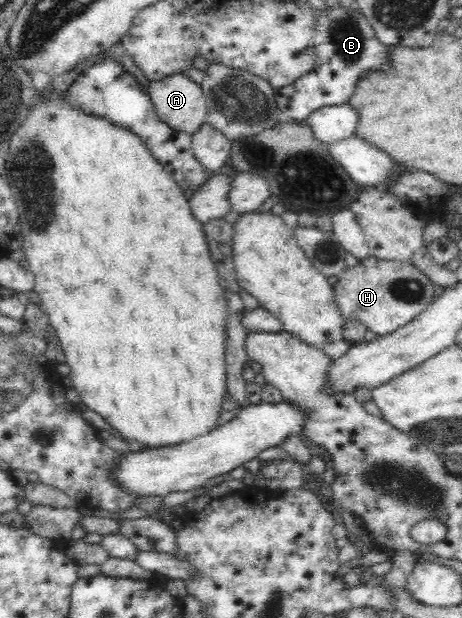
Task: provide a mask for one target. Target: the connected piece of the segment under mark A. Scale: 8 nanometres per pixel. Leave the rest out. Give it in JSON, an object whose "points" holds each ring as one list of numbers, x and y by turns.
{"points":[[184,74,150,81,146,92,159,118,179,131,193,134,206,122,208,104,201,86]]}

